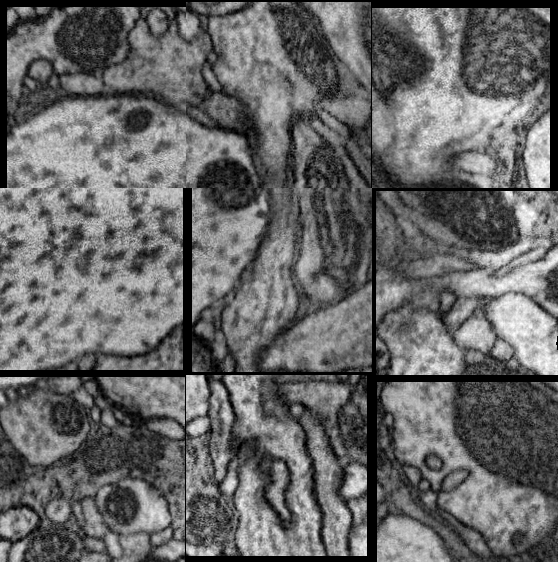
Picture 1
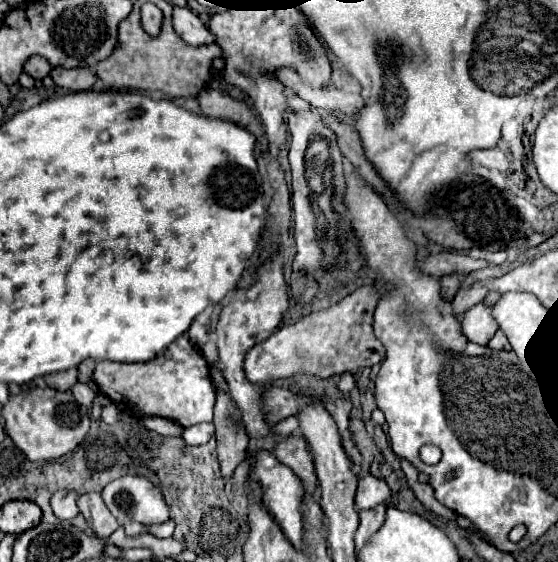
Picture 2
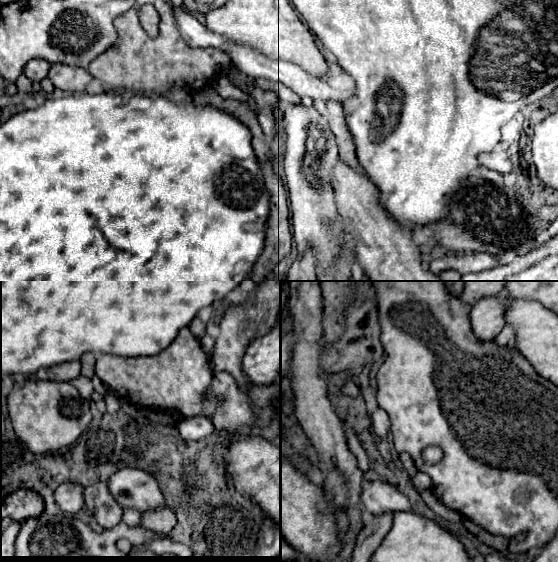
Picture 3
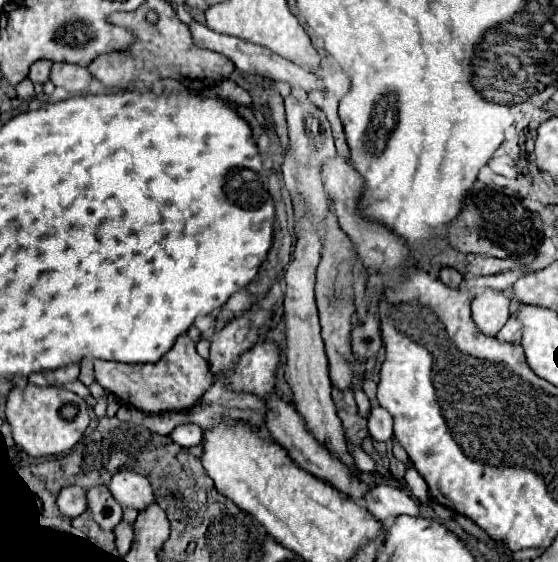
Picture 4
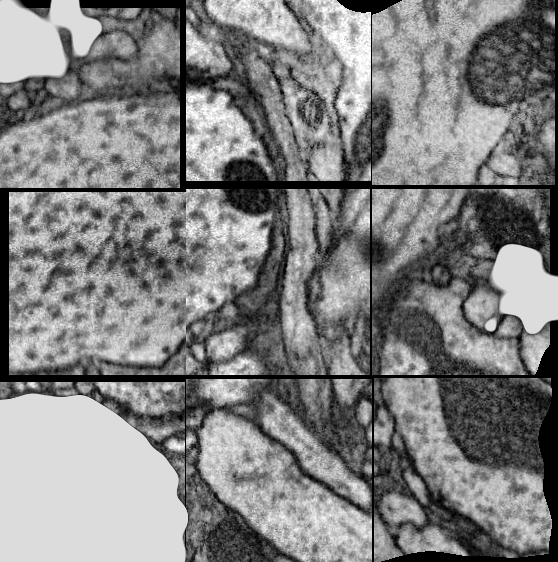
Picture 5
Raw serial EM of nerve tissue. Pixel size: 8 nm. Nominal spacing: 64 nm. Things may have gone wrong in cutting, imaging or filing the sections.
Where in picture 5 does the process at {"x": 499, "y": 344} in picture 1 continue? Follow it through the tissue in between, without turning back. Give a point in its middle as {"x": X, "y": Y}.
{"x": 510, "y": 328}

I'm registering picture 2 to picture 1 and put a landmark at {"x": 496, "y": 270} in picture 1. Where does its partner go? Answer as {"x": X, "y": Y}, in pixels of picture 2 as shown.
{"x": 493, "y": 267}

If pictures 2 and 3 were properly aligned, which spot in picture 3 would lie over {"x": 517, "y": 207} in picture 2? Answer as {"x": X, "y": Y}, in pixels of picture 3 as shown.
{"x": 516, "y": 206}

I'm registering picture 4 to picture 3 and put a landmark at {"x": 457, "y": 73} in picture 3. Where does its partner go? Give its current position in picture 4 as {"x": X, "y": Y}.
{"x": 458, "y": 74}

